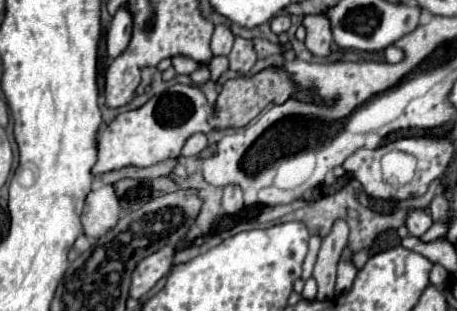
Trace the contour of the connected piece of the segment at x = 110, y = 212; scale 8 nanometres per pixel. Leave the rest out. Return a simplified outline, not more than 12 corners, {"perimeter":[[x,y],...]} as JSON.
{"perimeter":[[113,185],[87,195],[81,213],[87,237],[101,237],[119,219]]}

